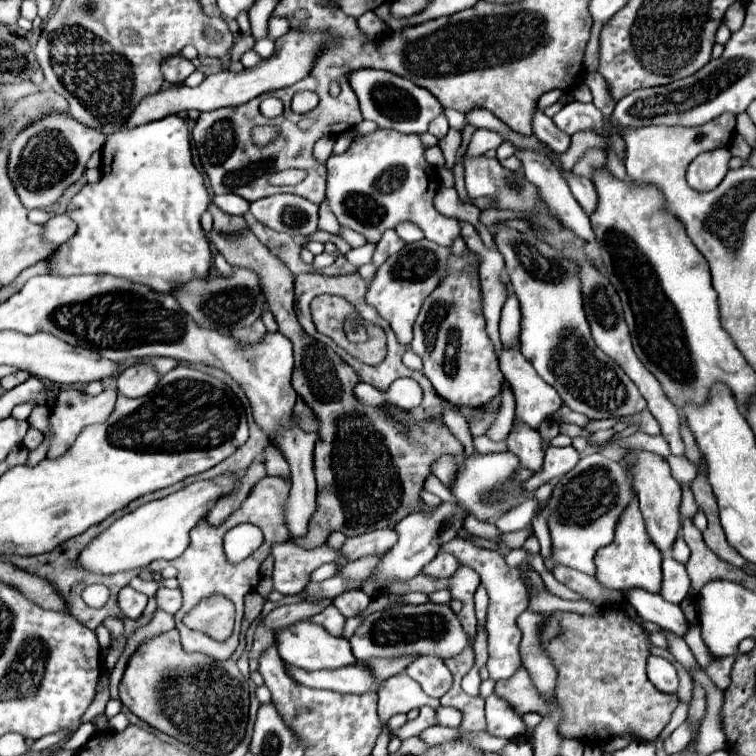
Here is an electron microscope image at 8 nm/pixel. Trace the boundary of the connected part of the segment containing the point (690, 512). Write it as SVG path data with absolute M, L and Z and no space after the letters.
M682 485L682 503L680 503L680 513L682 517L694 517L698 511L698 505L694 501L692 489L688 485Z

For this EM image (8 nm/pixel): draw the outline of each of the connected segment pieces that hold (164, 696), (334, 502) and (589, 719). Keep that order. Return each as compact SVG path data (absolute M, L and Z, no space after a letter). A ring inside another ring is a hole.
M256 591L248 593L244 599L244 619L242 619L242 635L240 635L240 647L236 653L226 661L212 661L210 657L204 657L200 653L184 653L180 645L180 635L176 629L162 633L138 647L138 651L130 657L130 663L126 667L124 679L120 683L120 701L126 705L136 717L146 721L150 727L186 743L202 753L212 755L224 755L230 753L246 735L248 725L248 681L242 677L242 673L236 667L236 661L244 649L244 633L250 627L250 623L260 615L264 597L260 597Z
M212 229L206 233L206 237L216 245L216 249L226 257L226 261L230 265L244 265L244 267L256 269L260 283L264 285L264 295L268 299L268 307L278 323L278 331L282 335L286 335L294 345L294 361L296 363L294 363L292 387L296 389L298 395L302 395L302 399L314 409L314 413L320 419L320 441L316 443L316 449L314 449L318 509L312 515L308 535L302 539L296 539L294 543L304 549L314 549L314 547L320 547L332 531L342 531L346 537L352 537L352 535L362 535L372 529L384 529L384 527L394 529L402 517L420 511L424 505L420 499L420 491L424 489L424 481L430 475L432 463L444 453L450 453L454 457L460 457L464 453L458 439L450 433L450 429L442 421L422 421L418 425L410 425L410 429L408 429L404 423L396 421L388 413L388 405L382 405L376 409L360 405L356 401L356 397L352 397L354 387L360 381L356 377L356 371L348 363L344 363L338 355L334 355L334 351L328 345L318 343L314 337L310 337L300 327L300 323L296 319L296 311L294 311L294 277L288 271L288 267L278 257L274 257L256 239L256 235L250 229L244 229L242 233L234 233L234 235L226 235L226 233Z
M606 609L606 611L600 611L598 615L576 615L576 613L562 613L562 611L554 611L554 613L548 613L544 615L546 617L546 623L544 623L544 631L542 631L542 641L544 641L544 647L546 651L550 653L550 657L554 659L556 663L556 669L558 669L558 683L556 683L556 703L562 705L564 709L564 721L560 723L560 733L564 737L570 737L570 739L576 739L576 737L584 737L584 735L624 735L624 734L636 734L639 735L639 739L642 741L654 741L662 732L662 730L669 723L672 711L674 707L678 705L678 695L676 693L660 693L646 677L646 661L650 657L650 641L646 639L644 635L644 629L634 623L632 619L624 617L620 613L620 609Z

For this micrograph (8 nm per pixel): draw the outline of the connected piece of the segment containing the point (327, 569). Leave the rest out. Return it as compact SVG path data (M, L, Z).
M334 563L325 564L311 574L311 581L322 582L330 577L334 577L338 573L337 567Z

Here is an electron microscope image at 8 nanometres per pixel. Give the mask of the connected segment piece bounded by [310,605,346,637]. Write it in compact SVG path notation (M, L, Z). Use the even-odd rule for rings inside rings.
M328 605L322 613L318 613L316 617L310 617L310 621L322 625L330 635L340 635L342 637L342 629L344 629L344 621L346 617L334 607L334 605Z

